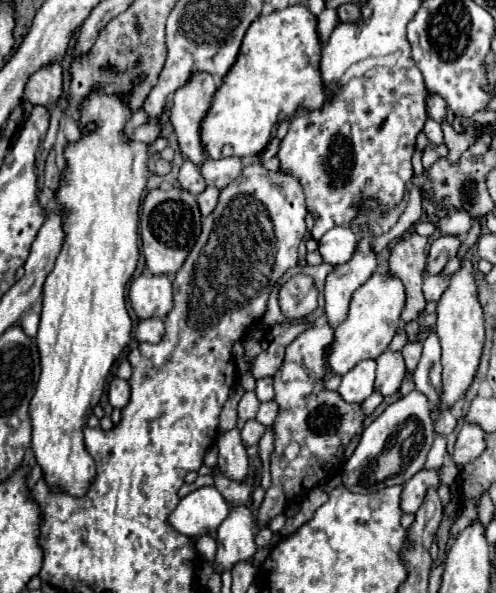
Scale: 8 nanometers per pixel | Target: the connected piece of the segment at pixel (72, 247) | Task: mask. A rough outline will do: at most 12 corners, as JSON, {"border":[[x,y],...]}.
{"border":[[128,106],[64,150],[66,240],[30,402],[52,492],[84,496],[84,428],[132,340],[144,142]]}

